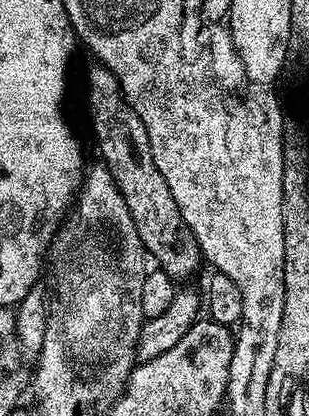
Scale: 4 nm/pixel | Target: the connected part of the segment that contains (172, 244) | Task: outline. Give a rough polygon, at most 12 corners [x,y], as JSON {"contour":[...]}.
{"contour":[[93,62],[85,108],[152,263],[203,268],[115,74]]}

